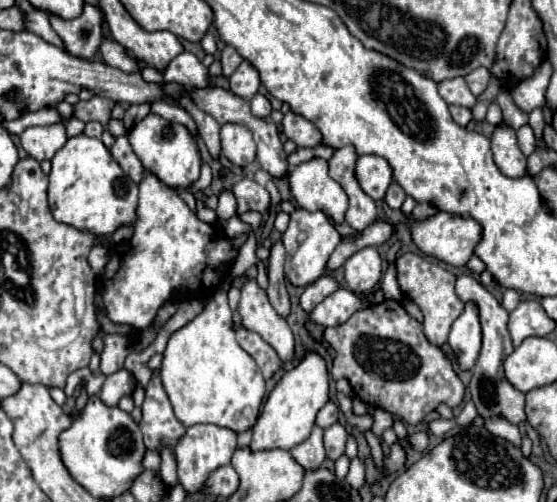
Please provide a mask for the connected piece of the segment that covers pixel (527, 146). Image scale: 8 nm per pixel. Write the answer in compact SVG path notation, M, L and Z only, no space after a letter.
M525 124L525 126L521 126L521 128L517 130L517 144L519 144L519 148L521 148L523 154L531 154L531 152L535 150L533 130L531 130L529 124Z

